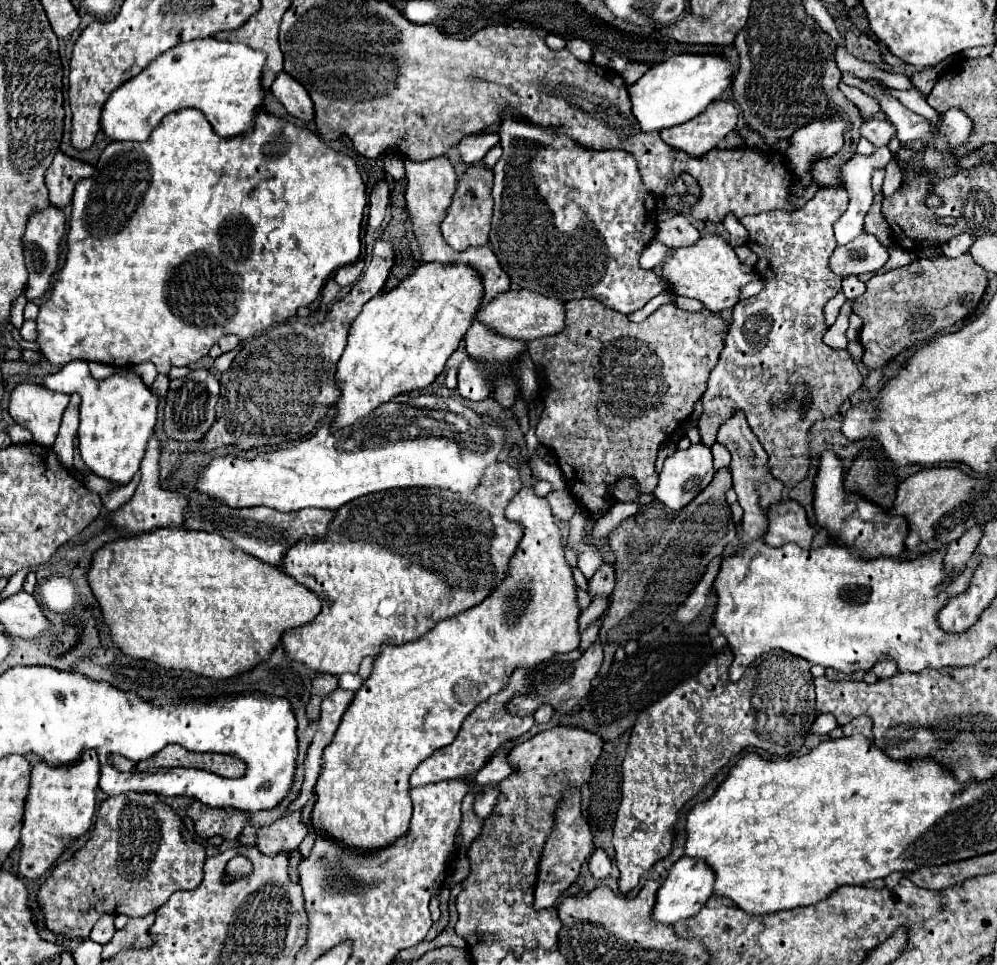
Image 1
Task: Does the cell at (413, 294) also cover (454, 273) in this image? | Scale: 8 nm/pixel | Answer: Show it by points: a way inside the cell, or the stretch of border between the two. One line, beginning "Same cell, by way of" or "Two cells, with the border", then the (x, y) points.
Same cell, by way of (444, 296)

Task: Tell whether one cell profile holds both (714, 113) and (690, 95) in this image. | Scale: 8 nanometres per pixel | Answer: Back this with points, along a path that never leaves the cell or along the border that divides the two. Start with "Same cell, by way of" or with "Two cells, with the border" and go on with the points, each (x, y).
Two cells, with the border (660, 131), (695, 119), (701, 112), (705, 111), (709, 104), (725, 97)

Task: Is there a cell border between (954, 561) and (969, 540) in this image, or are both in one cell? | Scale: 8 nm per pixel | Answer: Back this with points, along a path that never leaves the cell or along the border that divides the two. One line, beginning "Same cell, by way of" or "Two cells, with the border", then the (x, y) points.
Same cell, by way of (964, 551)

